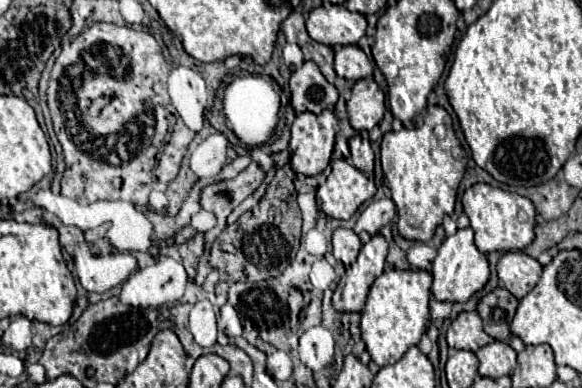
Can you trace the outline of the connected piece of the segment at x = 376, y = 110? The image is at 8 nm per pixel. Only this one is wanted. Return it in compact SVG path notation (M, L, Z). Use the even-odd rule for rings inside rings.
M365 77L355 83L351 99L347 101L347 113L355 131L371 131L383 119L385 93L373 77Z

